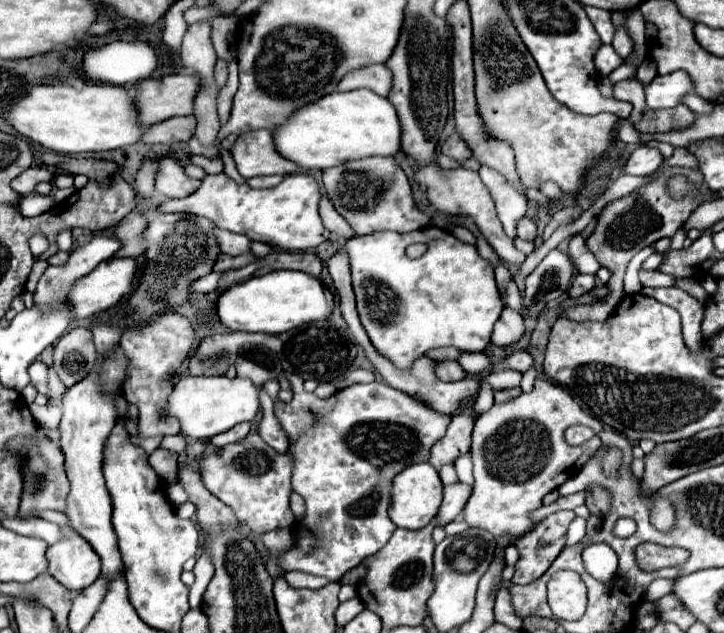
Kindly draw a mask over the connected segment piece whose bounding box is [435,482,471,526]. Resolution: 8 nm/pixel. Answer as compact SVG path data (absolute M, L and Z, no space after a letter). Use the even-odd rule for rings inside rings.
M455 482L455 484L449 484L445 486L445 496L443 496L443 504L439 508L439 514L437 514L437 524L439 526L445 526L449 524L467 504L471 496L471 486L469 484L463 484L463 482Z

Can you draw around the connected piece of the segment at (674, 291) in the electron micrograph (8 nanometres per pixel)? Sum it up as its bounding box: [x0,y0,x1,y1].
[643,288,703,350]

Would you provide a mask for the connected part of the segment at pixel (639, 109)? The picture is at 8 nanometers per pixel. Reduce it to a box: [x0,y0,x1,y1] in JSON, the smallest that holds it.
[615,78,647,124]

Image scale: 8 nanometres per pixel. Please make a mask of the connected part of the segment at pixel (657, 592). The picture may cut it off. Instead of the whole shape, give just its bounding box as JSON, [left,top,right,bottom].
[645,580,673,600]

